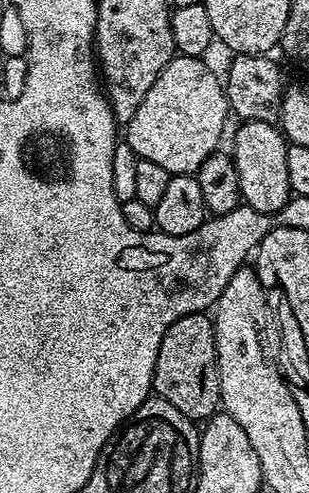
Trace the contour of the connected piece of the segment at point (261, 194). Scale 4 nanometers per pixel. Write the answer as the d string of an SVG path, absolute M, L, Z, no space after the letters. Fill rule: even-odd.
M245 121L239 126L230 156L235 163L241 200L255 213L276 215L292 197L288 183L288 141L284 133L269 121Z

